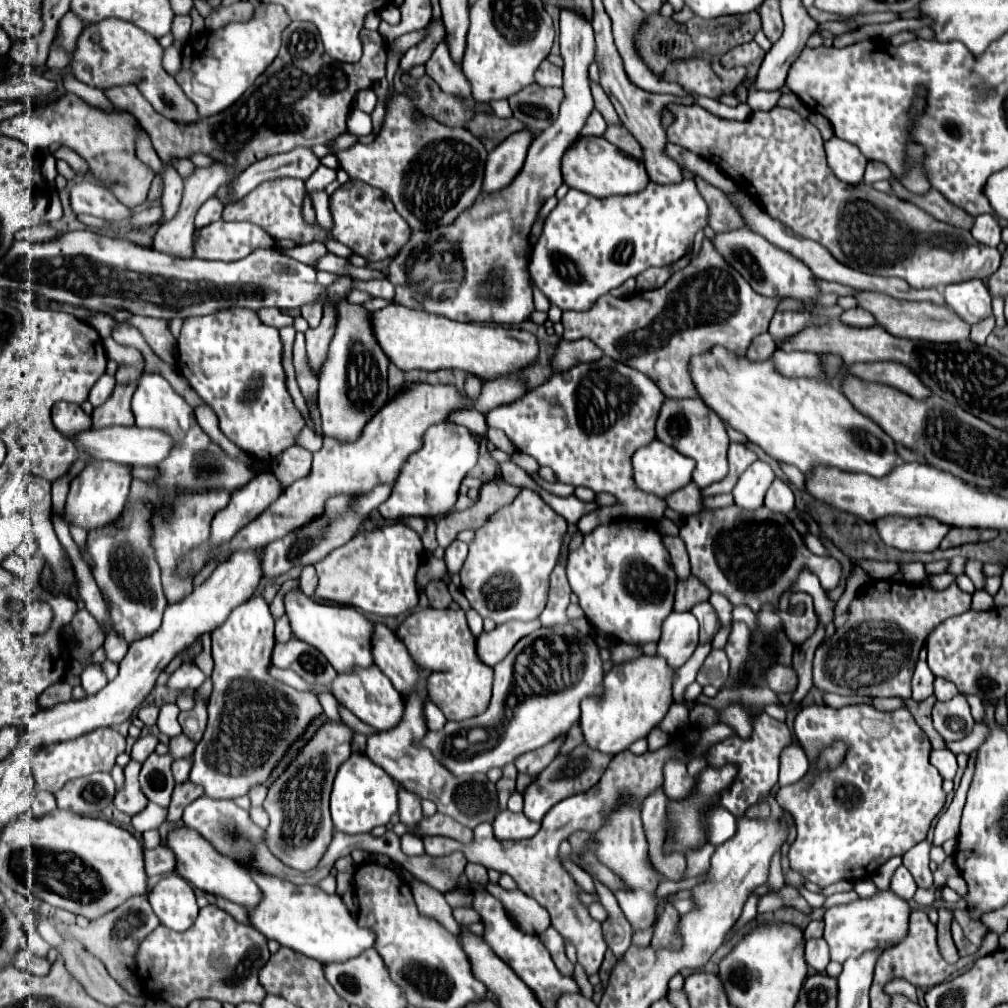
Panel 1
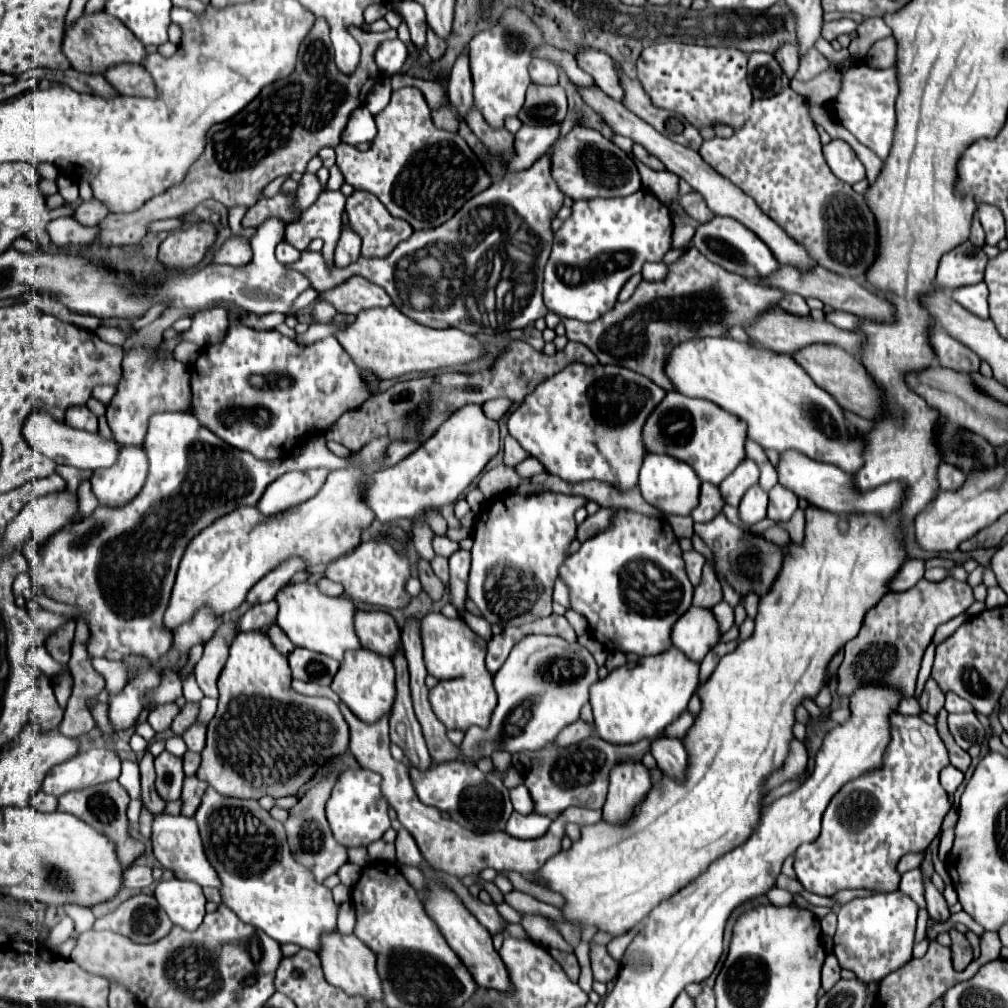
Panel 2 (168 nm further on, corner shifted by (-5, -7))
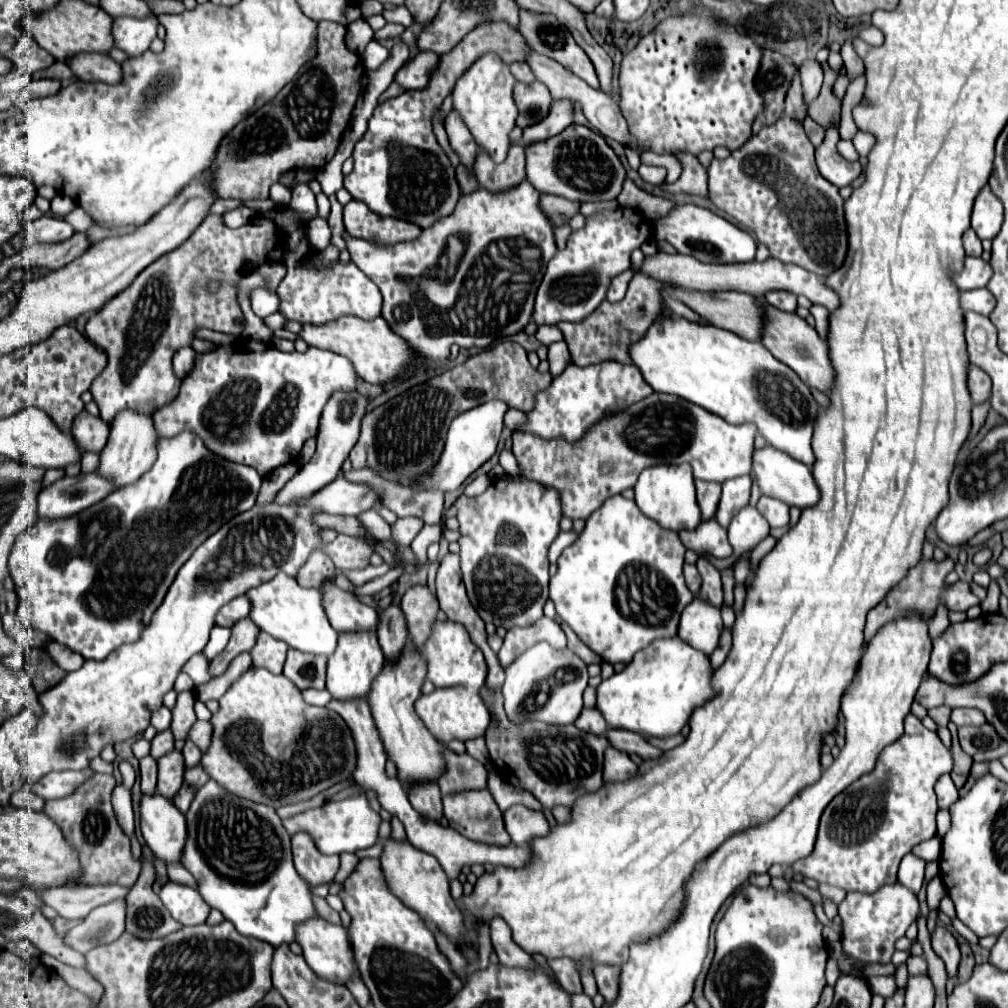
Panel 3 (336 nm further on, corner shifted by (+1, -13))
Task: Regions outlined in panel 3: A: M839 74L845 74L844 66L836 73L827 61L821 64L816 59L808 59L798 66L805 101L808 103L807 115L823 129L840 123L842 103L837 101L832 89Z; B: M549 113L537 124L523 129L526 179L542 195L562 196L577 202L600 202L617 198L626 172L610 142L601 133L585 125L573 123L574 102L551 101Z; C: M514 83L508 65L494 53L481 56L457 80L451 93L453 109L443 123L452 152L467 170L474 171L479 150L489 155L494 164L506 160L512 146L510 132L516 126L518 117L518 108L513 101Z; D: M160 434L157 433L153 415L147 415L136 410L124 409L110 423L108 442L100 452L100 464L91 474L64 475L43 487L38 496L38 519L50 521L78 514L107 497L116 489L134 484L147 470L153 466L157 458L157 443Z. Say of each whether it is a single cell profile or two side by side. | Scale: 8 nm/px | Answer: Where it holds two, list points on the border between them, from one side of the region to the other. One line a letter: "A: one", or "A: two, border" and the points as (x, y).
A: two, border (822, 64), (823, 79), (820, 88), (817, 95), (808, 103)
B: two, border (573, 124), (570, 123), (559, 133), (533, 141), (525, 146)
C: two, border (452, 110), (458, 115), (479, 149)
D: two, border (96, 471), (108, 478), (116, 488)

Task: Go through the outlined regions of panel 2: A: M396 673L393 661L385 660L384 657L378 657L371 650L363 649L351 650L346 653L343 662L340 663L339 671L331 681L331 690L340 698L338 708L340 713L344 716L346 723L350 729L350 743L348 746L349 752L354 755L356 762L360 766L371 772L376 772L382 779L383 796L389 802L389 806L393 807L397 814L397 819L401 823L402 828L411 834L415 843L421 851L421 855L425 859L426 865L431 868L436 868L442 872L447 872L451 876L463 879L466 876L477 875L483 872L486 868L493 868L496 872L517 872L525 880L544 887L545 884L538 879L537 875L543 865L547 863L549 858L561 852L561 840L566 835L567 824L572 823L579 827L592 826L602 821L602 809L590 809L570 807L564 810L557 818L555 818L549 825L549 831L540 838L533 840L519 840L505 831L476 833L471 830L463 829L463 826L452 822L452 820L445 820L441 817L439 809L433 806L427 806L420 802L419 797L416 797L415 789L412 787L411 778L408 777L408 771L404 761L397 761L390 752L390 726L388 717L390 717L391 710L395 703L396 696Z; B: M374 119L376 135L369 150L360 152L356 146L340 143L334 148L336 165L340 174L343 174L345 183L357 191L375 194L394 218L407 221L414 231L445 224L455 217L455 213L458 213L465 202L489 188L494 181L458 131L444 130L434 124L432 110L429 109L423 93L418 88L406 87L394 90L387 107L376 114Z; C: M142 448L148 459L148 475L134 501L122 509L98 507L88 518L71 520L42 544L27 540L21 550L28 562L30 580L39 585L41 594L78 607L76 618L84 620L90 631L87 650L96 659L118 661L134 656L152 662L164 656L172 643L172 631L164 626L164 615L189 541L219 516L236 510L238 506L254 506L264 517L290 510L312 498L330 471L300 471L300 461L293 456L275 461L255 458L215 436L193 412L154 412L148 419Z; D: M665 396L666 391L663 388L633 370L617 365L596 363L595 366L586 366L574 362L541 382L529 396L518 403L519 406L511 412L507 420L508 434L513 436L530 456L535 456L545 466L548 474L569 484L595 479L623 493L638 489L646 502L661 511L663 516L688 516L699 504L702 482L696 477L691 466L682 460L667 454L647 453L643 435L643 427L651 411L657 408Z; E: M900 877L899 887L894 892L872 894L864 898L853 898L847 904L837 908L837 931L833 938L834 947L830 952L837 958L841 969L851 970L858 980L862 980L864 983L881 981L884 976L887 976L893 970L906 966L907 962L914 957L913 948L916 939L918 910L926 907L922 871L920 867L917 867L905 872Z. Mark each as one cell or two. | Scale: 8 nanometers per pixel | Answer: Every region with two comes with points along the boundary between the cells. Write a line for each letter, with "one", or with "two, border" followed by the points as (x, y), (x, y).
A: two, border (340, 702), (342, 701), (360, 720), (367, 723), (380, 720), (384, 716), (387, 717)
B: one
C: two, border (298, 470), (286, 471), (279, 475), (262, 492), (256, 502), (256, 506)
D: two, border (648, 453), (639, 466), (637, 475), (638, 488)
E: two, border (898, 889), (910, 898), (920, 908)

